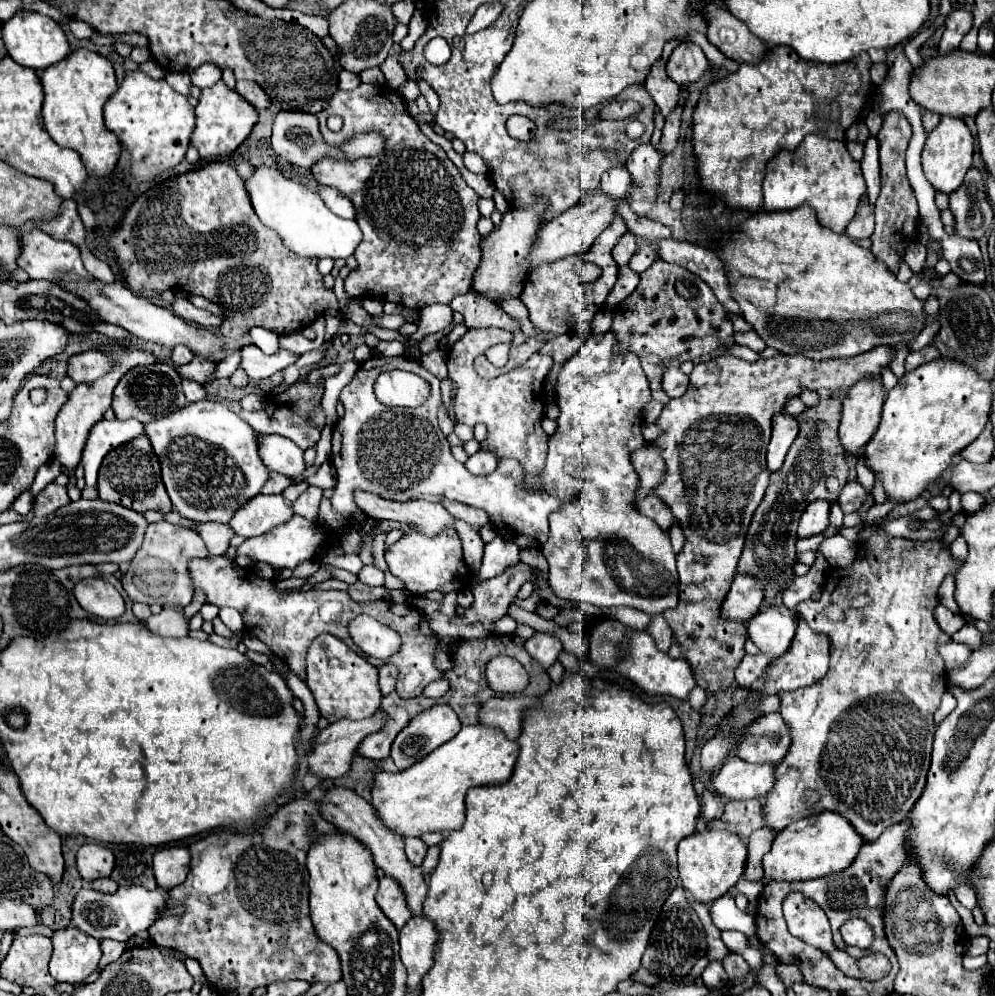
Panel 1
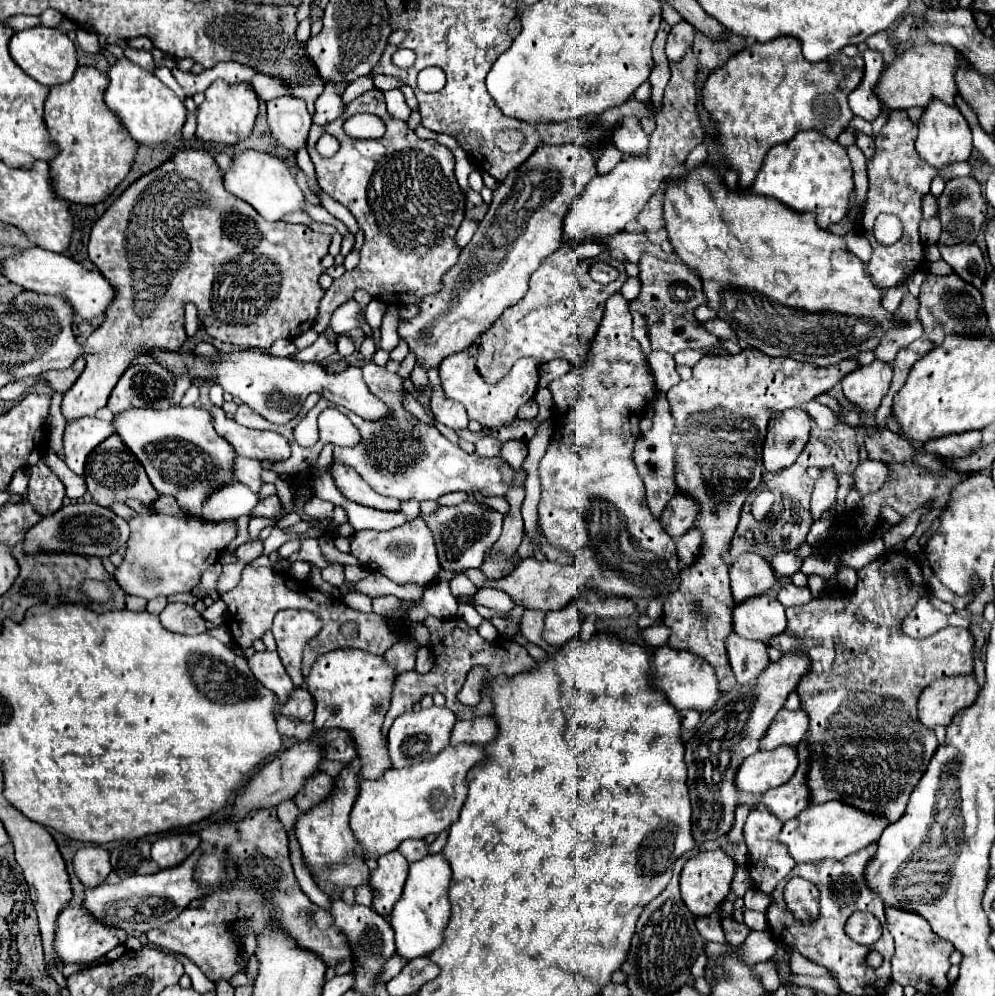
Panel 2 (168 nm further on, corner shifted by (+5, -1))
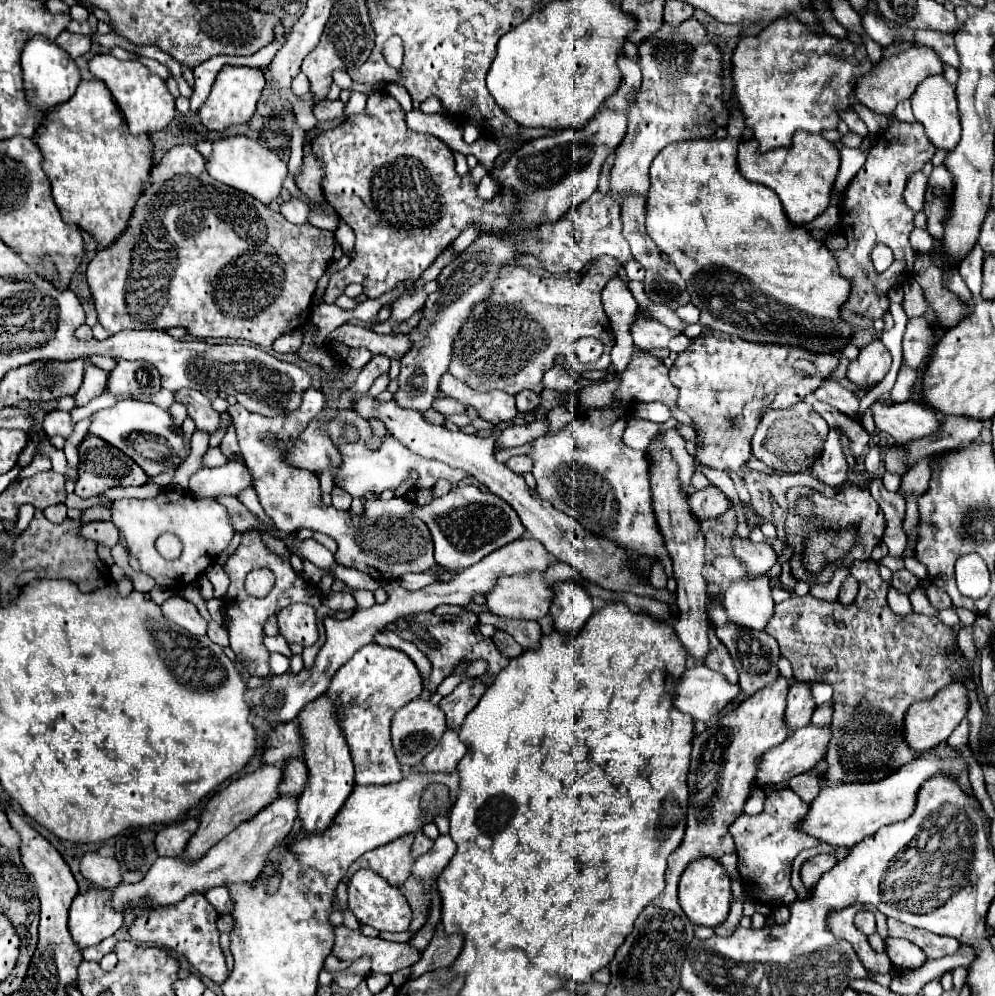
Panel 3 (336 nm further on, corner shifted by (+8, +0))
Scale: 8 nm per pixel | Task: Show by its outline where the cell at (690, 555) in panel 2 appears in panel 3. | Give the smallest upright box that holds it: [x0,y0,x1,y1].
[714,556,746,582]

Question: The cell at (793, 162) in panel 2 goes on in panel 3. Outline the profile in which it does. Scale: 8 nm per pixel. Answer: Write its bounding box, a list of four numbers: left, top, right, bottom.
[738,132,840,224]

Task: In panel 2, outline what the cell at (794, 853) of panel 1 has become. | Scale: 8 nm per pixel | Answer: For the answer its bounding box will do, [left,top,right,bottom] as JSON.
[779,799,889,863]

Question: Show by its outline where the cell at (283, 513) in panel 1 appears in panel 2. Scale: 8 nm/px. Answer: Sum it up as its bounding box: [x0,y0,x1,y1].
[201,481,259,521]

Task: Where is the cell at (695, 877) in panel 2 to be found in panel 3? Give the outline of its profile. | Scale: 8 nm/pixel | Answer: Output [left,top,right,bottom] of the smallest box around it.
[678,858,732,928]

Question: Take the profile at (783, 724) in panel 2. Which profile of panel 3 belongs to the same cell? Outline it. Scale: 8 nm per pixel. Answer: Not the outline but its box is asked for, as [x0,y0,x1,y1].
[784,682,816,730]

